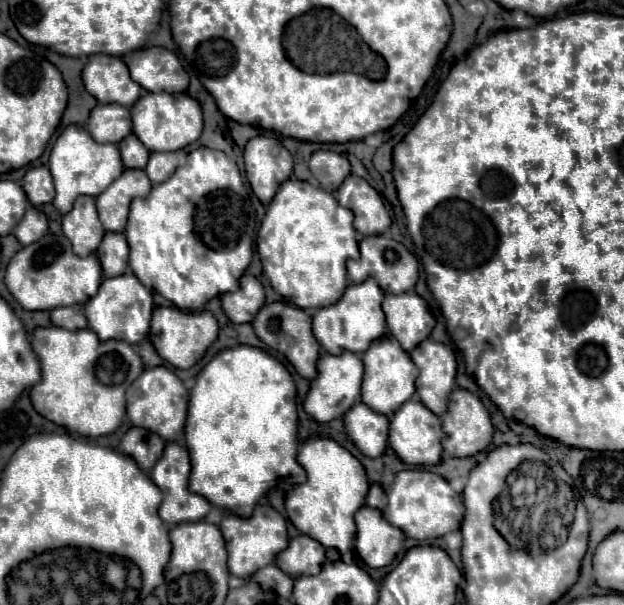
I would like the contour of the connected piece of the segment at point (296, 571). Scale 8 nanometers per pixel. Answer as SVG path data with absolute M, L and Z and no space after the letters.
M305 534L293 538L291 544L285 548L285 552L281 552L275 560L275 564L291 578L303 574L317 574L321 572L323 562L325 562L325 548Z

